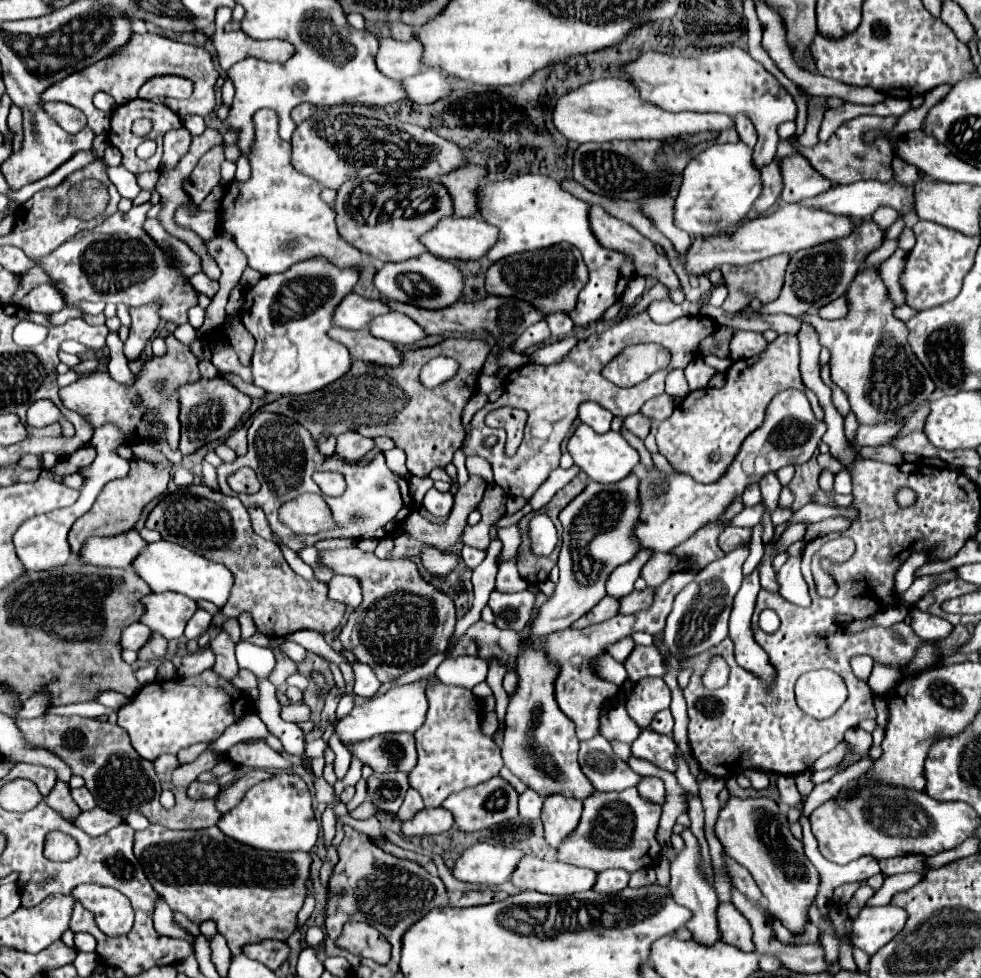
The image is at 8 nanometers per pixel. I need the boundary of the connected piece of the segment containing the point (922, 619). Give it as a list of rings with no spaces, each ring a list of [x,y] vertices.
[[[913,610],[913,612],[911,612],[911,618],[913,618],[913,622],[911,622],[913,630],[915,630],[915,632],[919,634],[919,638],[923,638],[923,640],[943,638],[943,636],[947,636],[947,634],[951,632],[951,628],[953,628],[947,620],[943,620],[943,618],[939,618],[939,616],[931,616],[931,614],[923,612],[923,610]]]

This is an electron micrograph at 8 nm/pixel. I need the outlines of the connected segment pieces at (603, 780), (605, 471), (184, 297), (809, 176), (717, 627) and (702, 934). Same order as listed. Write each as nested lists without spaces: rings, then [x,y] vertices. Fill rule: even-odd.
[[[599,734],[591,740],[581,742],[579,764],[583,774],[591,780],[591,784],[595,784],[599,792],[623,790],[641,782],[641,776],[635,774],[629,764],[611,750],[611,744]]]
[[[587,424],[577,426],[577,430],[567,442],[567,450],[573,456],[575,464],[581,468],[581,472],[585,472],[591,480],[603,482],[603,484],[613,484],[613,482],[623,480],[627,474],[631,474],[631,470],[639,462],[637,450],[633,450],[619,432],[609,430],[607,434],[597,434]]]
[[[151,204],[133,206],[129,212],[115,212],[103,224],[93,230],[79,232],[55,252],[47,272],[65,292],[71,306],[79,308],[81,300],[89,302],[123,302],[125,306],[143,306],[153,300],[161,300],[161,318],[173,324],[187,322],[187,310],[197,304],[193,286],[185,282],[179,270],[171,264],[169,256],[155,246],[155,242],[143,232]]]
[[[799,154],[783,156],[779,158],[777,164],[783,176],[783,192],[781,192],[783,202],[795,204],[803,198],[817,196],[825,192],[829,186],[833,186],[829,180],[823,180]]]
[[[749,542],[725,554],[721,560],[707,564],[697,576],[677,594],[673,602],[673,610],[667,616],[665,626],[665,646],[677,658],[695,656],[711,646],[717,646],[727,636],[727,620],[731,614],[733,598],[741,588],[743,572],[741,566],[749,556]]]
[[[683,832],[681,834],[683,840],[685,840],[685,850],[679,852],[679,856],[670,865],[670,877],[669,892],[673,896],[673,900],[685,908],[691,910],[691,920],[685,924],[685,928],[693,934],[693,940],[699,942],[699,944],[715,944],[715,940],[719,942],[721,940],[721,934],[719,934],[719,928],[717,928],[717,894],[713,890],[713,886],[709,886],[703,878],[703,874],[699,874],[699,868],[697,868],[697,856],[699,856],[699,844],[697,844],[697,838],[693,836],[693,832]]]

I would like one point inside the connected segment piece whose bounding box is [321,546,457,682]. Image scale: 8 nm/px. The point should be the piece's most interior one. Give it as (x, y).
(399, 625)

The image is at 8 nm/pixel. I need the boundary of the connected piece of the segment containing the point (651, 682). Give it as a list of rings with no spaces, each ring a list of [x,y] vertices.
[[[643,678],[627,698],[627,712],[643,728],[649,726],[657,712],[669,708],[669,700],[669,688],[661,678]]]

